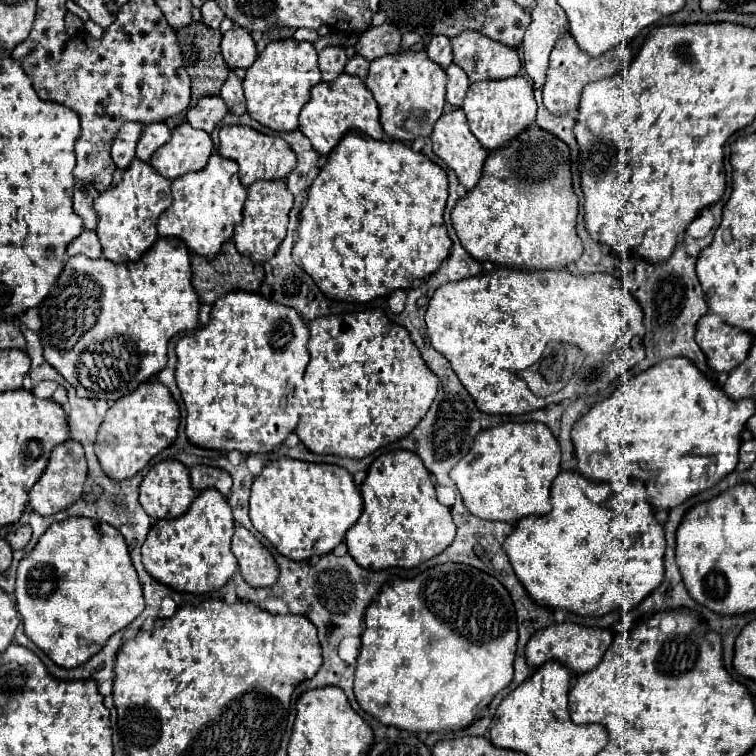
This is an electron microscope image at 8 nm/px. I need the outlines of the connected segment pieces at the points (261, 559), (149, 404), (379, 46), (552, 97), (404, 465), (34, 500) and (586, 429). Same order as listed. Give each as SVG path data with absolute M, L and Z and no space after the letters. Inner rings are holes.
M235 526L231 550L239 562L241 576L253 588L267 588L277 582L277 564L271 552L247 530Z
M155 380L141 384L141 388L117 400L107 410L107 416L99 426L95 440L95 454L103 472L115 482L133 478L149 464L153 456L157 456L175 440L179 416L179 406L173 400L169 388Z
M393 24L369 28L357 40L355 52L369 62L375 58L387 56L387 54L399 54L401 52L401 32Z
M565 34L565 38L561 38L555 48L551 50L551 58L549 58L549 70L547 70L547 82L543 86L543 104L545 108L555 114L571 114L579 108L579 98L583 88L593 82L593 80L601 80L605 76L613 76L621 70L623 64L623 48L615 48L615 52L605 52L605 56L599 58L591 58L587 52L583 52L577 42L573 40L571 34Z
M395 450L379 456L367 470L367 478L361 484L363 514L357 524L347 530L345 544L351 558L365 570L387 570L387 568L415 568L421 562L441 554L455 538L455 524L451 512L437 500L431 474L423 468L421 460L413 452Z
M69 438L67 442L53 448L45 474L31 488L31 492L29 492L31 508L41 516L51 516L51 514L57 514L57 512L69 508L83 494L85 478L87 478L87 462L85 462L83 446L77 440Z
M663 360L661 364L633 376L627 384L617 388L613 396L595 404L581 420L575 422L571 440L575 446L577 470L591 482L613 484L619 480L641 480L649 492L651 508L671 510L683 504L689 496L715 486L735 470L741 432L753 412L753 400L729 400L721 386L705 378L693 364L689 364L689 360Z

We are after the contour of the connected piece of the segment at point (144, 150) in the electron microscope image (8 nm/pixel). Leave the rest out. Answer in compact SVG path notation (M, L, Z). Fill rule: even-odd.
M147 124L145 132L137 144L137 158L149 160L157 148L161 148L171 138L167 124Z

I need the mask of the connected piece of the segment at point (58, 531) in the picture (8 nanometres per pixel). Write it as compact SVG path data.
M67 518L49 526L33 552L19 562L15 604L27 638L63 668L85 664L85 660L95 656L115 632L131 624L145 608L141 584L123 536L117 532L117 528L93 518Z

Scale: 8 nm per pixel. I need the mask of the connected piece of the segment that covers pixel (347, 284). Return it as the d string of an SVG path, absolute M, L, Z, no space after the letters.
M349 132L331 150L331 154L327 156L327 164L321 168L319 176L315 178L315 182L309 188L307 204L301 210L301 222L299 222L299 228L297 228L297 242L295 242L295 248L293 248L293 260L299 268L303 268L313 278L313 282L319 286L319 290L331 300L369 302L369 300L375 300L375 298L381 298L381 296L389 296L395 290L407 290L413 284L413 280L423 280L423 278L429 278L433 272L437 272L441 262L451 252L451 238L447 236L447 228L445 228L445 222L443 222L445 202L447 202L447 174L441 166L433 164L425 154L413 152L407 144L373 140L373 138L363 136L361 132Z

